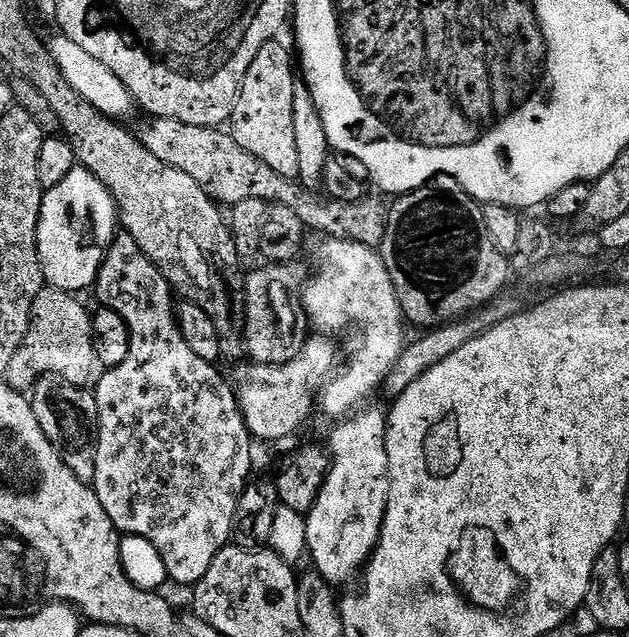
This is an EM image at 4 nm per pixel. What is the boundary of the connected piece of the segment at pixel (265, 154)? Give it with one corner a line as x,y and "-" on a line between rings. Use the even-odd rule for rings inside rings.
279,40
266,42
253,56
249,72
239,89
235,107
229,119
229,133
241,148
268,165
278,176
298,179
297,147
293,132
293,88
297,81
297,70
291,67
293,54
279,43

